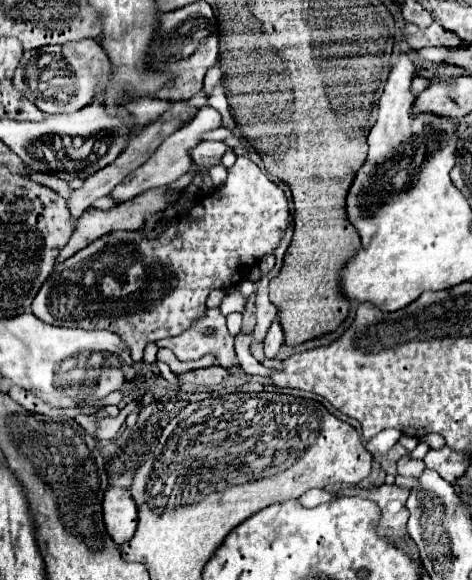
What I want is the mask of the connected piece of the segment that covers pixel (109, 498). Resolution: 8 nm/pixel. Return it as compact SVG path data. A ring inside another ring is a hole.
M110 487L104 495L104 523L114 543L124 545L132 539L138 523L138 507L130 489Z

